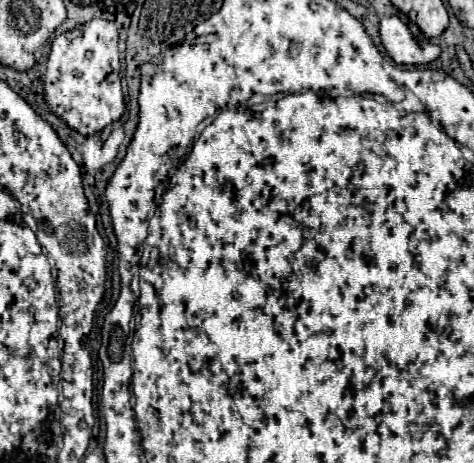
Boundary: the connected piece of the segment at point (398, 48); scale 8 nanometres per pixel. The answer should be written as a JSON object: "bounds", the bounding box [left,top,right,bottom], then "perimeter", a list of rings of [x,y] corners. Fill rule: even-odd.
{"bounds":[380,16,440,64],"perimeter":[[[398,16],[380,20],[380,40],[396,64],[428,64],[440,56],[440,46],[418,40]]]}

